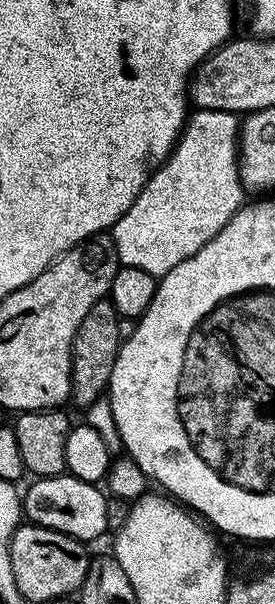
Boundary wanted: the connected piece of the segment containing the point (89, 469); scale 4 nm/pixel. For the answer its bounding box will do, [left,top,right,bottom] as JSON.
[22,424,112,544]

